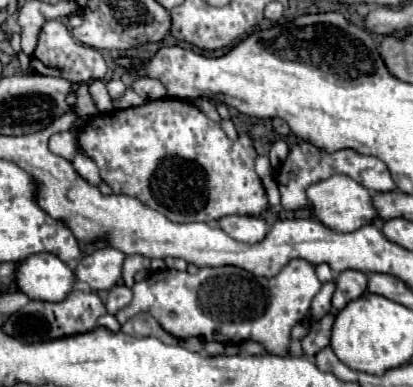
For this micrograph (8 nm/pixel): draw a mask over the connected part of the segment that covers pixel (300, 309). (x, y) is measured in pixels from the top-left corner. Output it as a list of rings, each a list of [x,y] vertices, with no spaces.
[[[291,260],[287,262],[281,272],[273,278],[257,278],[247,270],[235,266],[221,266],[221,268],[201,268],[195,276],[179,270],[159,270],[151,272],[145,280],[135,282],[133,286],[133,300],[127,308],[123,308],[115,318],[125,324],[139,312],[151,314],[165,332],[171,336],[185,340],[191,336],[199,336],[207,342],[223,342],[223,344],[241,344],[245,340],[259,342],[267,348],[269,354],[285,356],[291,344],[291,328],[301,322],[311,308],[311,300],[321,290],[321,282],[317,278],[315,266],[307,260]]]

